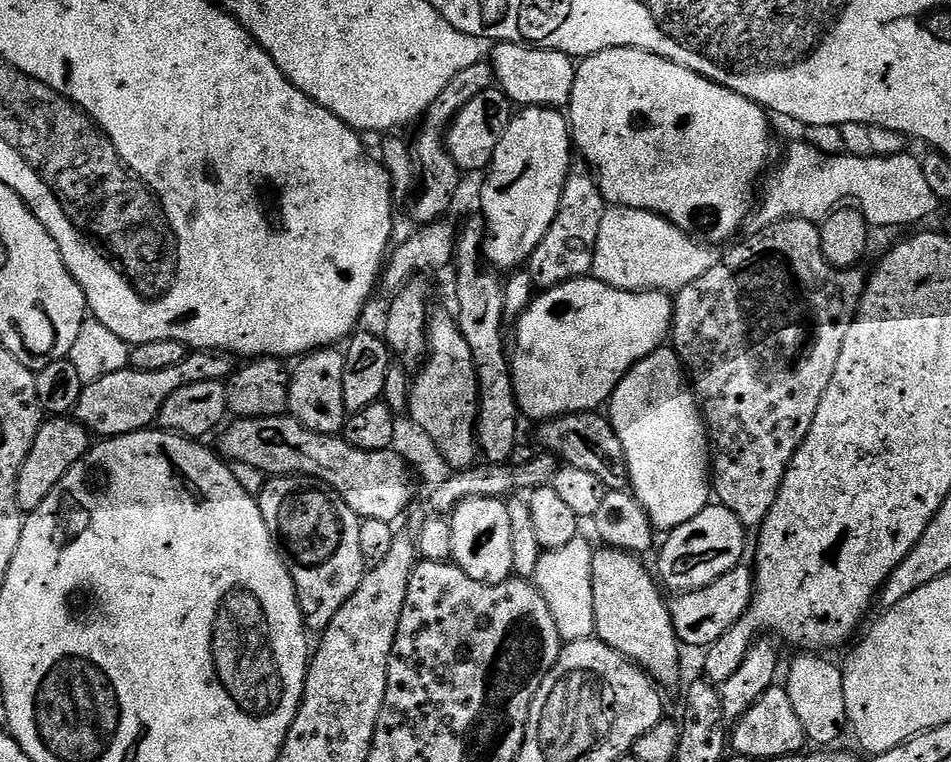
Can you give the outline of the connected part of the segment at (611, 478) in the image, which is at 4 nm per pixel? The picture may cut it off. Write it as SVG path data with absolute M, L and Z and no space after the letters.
M599 411L571 412L569 416L557 416L554 420L545 420L539 425L540 440L545 449L557 456L560 461L570 466L578 466L578 470L586 470L602 478L609 490L624 490L629 487L628 463L626 450L622 450L622 442L614 430L611 419L607 415L599 416Z

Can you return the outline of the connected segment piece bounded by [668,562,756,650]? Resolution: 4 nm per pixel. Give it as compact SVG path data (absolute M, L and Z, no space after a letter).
M747 563L741 564L734 570L722 574L710 586L699 588L693 592L681 592L671 597L668 613L672 616L672 625L681 645L699 650L711 648L722 634L729 632L737 622L744 617L752 601L752 591L756 589L756 578Z

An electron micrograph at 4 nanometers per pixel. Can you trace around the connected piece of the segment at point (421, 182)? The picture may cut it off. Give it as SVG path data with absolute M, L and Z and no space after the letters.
M480 59L474 62L466 70L462 70L453 80L446 85L446 90L434 98L434 102L428 107L428 111L422 117L422 123L419 125L420 133L416 136L416 144L411 145L412 161L414 162L414 174L416 175L416 186L410 197L412 204L412 216L424 226L431 225L437 218L443 217L444 212L452 204L452 199L456 196L456 191L460 188L460 179L462 173L454 158L448 152L446 143L446 133L451 126L452 120L478 94L482 94L487 88L493 87L494 77L492 74L492 65L487 59Z

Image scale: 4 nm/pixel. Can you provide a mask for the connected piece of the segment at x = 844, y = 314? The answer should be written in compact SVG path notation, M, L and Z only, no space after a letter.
M780 220L777 224L761 227L759 231L757 236L752 236L741 244L733 243L727 249L729 252L725 256L723 253L717 259L716 265L706 270L706 274L702 274L702 278L690 282L690 286L675 293L670 333L671 347L684 363L691 391L695 392L696 399L700 401L700 412L704 416L704 425L708 427L711 491L719 503L734 510L734 514L738 514L738 518L748 530L759 529L764 523L766 514L770 514L770 508L778 498L790 462L802 446L806 434L810 434L810 426L814 426L814 414L818 414L822 394L826 394L826 386L830 386L834 378L834 366L838 366L838 354L842 354L842 346L846 346L846 334L850 334L850 326L854 322L856 311L860 308L860 299L864 297L866 287L865 273L860 273L859 267L835 268L826 258L826 254L822 254L820 229L813 221Z

